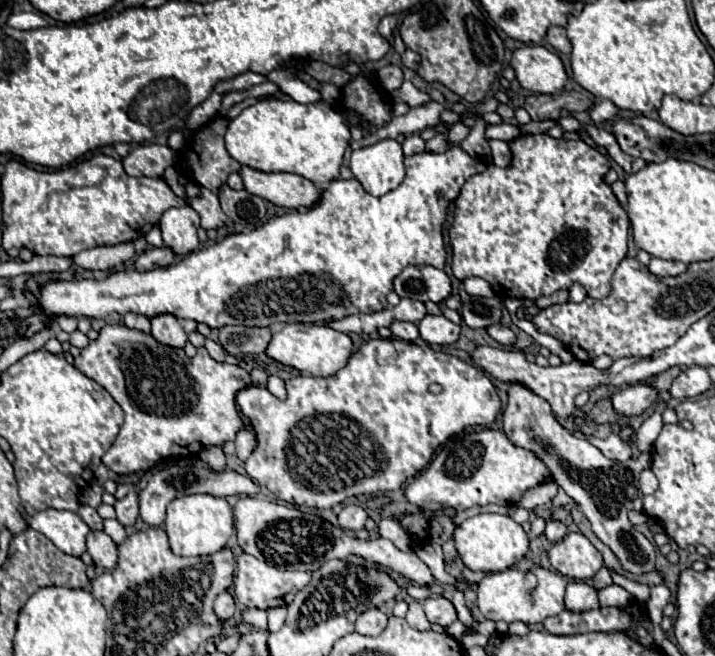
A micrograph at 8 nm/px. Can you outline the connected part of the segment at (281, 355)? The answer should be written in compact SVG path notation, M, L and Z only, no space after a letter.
M286 324L280 332L276 332L272 336L272 340L266 348L266 354L270 358L274 358L276 362L296 368L302 374L322 376L322 378L332 376L340 368L344 368L350 358L350 352L352 352L352 340L346 334L332 330L330 326L322 326L322 324L314 324L314 326Z

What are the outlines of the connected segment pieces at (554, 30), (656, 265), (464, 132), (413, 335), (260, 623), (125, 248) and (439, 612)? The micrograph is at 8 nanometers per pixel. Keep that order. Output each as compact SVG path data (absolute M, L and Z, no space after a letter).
M552 26L552 28L548 30L548 42L550 42L556 50L560 50L560 52L564 52L564 54L570 54L570 52L572 52L572 44L570 44L570 40L568 40L568 36L566 36L566 28L562 28L562 26Z
M652 258L648 264L648 270L654 276L678 276L686 270L686 264L670 262L670 260L662 260L662 258Z
M454 124L452 128L450 128L450 132L448 132L448 140L450 140L450 144L454 146L454 144L460 144L466 136L468 136L468 128L464 126L464 124Z
M394 322L390 326L392 334L396 338L402 338L402 340L408 340L408 342L416 342L420 338L420 332L418 332L418 326L412 324L412 322Z
M248 608L241 614L239 625L242 624L250 624L264 630L264 628L268 628L268 614L266 614L266 610Z
M122 242L114 246L96 246L74 256L74 264L86 270L112 270L134 258L134 244Z
M444 596L424 600L424 610L426 610L426 616L432 624L440 624L444 628L456 620L456 610L454 610L452 602Z

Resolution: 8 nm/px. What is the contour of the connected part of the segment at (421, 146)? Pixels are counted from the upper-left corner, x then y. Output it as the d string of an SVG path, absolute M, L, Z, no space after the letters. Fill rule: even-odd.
M412 134L412 136L406 136L402 148L404 148L406 156L412 156L416 152L424 152L426 150L426 142L418 134Z

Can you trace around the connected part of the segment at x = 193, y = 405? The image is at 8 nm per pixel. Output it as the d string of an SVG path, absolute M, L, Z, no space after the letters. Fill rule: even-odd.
M108 324L100 330L98 340L90 342L78 358L74 358L74 366L98 382L110 396L122 406L126 422L120 428L110 450L102 456L102 462L114 470L116 474L134 474L140 470L150 470L158 460L164 458L190 458L200 454L208 446L222 446L228 440L234 440L236 434L244 428L244 422L236 410L234 398L242 388L252 386L250 374L240 366L220 364L210 358L206 348L198 348L194 360L186 358L182 348L170 348L158 344L152 336L142 334L138 330L130 330L124 324Z

